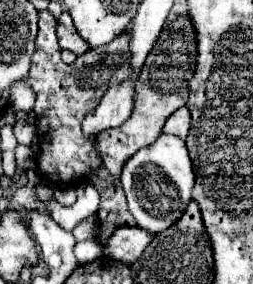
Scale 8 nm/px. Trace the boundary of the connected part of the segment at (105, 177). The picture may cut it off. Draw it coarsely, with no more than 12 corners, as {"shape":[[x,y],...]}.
{"shape":[[188,16],[164,26],[120,128],[98,134],[90,172],[98,236],[134,226],[120,172],[188,102],[196,34]]}

